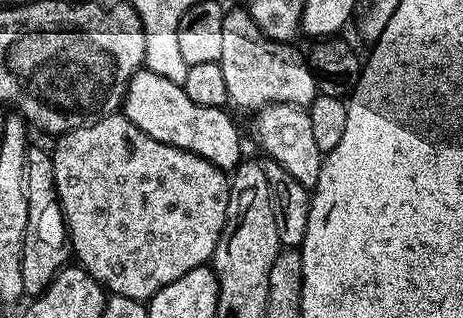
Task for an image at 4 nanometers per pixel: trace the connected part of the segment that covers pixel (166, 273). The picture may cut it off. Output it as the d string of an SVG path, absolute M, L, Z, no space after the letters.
M118 112L99 120L90 126L75 128L71 132L60 135L56 139L57 147L52 147L51 153L55 164L55 186L57 195L61 201L61 210L65 213L65 223L69 229L69 245L74 259L89 275L101 283L109 294L119 296L131 296L135 300L145 302L155 297L167 284L179 280L187 272L206 265L212 259L215 252L215 244L223 232L223 224L227 216L227 204L229 203L229 179L226 171L220 170L215 164L195 156L190 150L180 150L171 144L163 144L147 132L143 132L131 120L127 120L124 113Z

